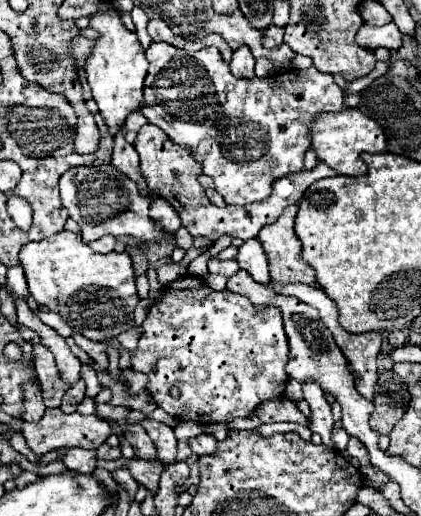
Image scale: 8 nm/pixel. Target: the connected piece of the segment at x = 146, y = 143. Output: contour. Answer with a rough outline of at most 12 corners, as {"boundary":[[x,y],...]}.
{"boundary":[[159,126],[135,150],[147,188],[191,236],[255,238],[309,184],[325,162],[273,182],[265,202],[219,208],[197,182],[201,162]]}

